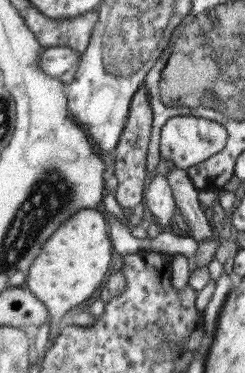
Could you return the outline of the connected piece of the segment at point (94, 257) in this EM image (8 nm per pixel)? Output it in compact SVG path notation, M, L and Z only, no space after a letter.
M85 209L74 214L46 240L38 258L32 261L26 271L25 282L28 290L46 304L52 319L49 338L53 342L62 330L64 315L77 304L96 297L95 293L102 284L102 278L108 274L112 264L113 244L108 235L105 217L96 209Z

